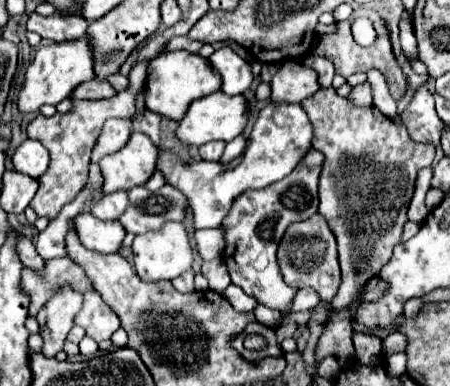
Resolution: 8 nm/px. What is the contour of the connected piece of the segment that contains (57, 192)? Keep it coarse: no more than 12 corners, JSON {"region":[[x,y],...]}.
{"region":[[147,62],[127,90],[73,100],[69,114],[37,116],[27,136],[51,154],[31,200],[53,220],[87,182],[105,120],[135,114]]}

